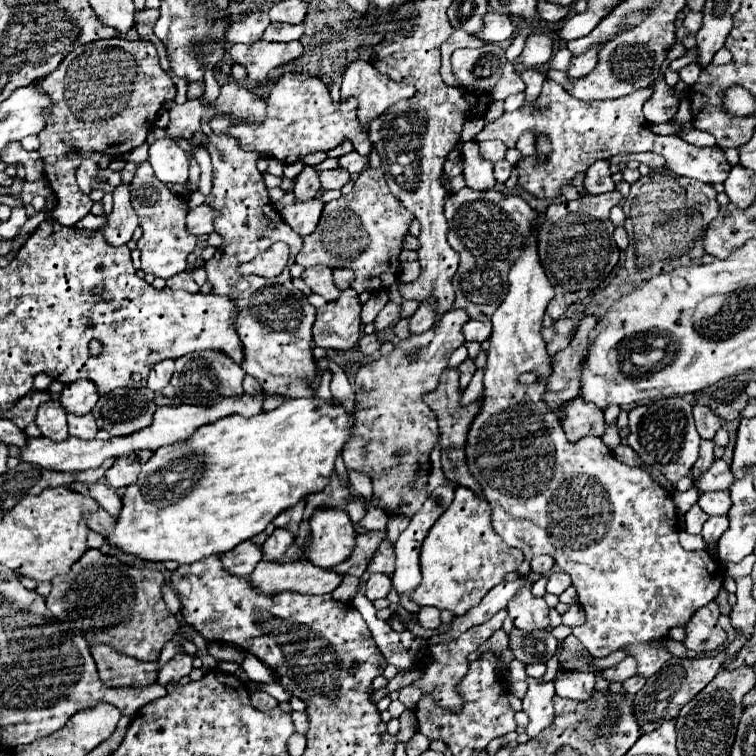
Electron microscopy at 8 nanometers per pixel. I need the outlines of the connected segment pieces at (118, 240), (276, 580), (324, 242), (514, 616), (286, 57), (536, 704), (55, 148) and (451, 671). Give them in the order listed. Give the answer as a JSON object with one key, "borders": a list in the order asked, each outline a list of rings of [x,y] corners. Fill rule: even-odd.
{"borders":[[[[120,185],[114,189],[114,211],[108,215],[106,225],[100,229],[104,239],[118,247],[118,245],[126,245],[134,231],[138,229],[138,215],[130,205],[130,191],[128,185]]],[[[260,561],[250,581],[262,593],[274,591],[298,591],[302,595],[326,595],[332,593],[344,575],[328,569],[314,567],[310,561],[292,561],[292,563],[268,563]]],[[[366,167],[354,181],[354,189],[340,199],[324,205],[320,223],[314,233],[304,237],[304,247],[296,255],[296,263],[302,267],[326,265],[354,271],[350,287],[356,293],[376,293],[388,289],[398,281],[400,251],[408,235],[414,215],[406,211],[398,197],[394,197],[386,183],[382,167]]],[[[530,573],[526,583],[518,589],[518,593],[508,603],[508,615],[516,629],[534,631],[548,627],[548,605],[542,597],[532,595],[532,585],[540,579],[538,573]]],[[[256,41],[252,45],[232,45],[228,51],[234,63],[242,63],[248,69],[248,77],[254,81],[266,79],[278,67],[298,59],[302,55],[302,43],[268,43]]],[[[528,679],[528,693],[524,697],[524,713],[530,717],[530,723],[526,727],[526,733],[530,737],[536,737],[542,729],[546,729],[552,723],[554,707],[554,683],[538,683],[538,679]]],[[[122,37],[94,41],[74,49],[40,85],[54,99],[50,123],[40,131],[38,151],[46,165],[44,175],[56,195],[52,217],[66,227],[74,227],[94,205],[88,195],[80,195],[76,185],[76,169],[80,163],[92,153],[114,152],[119,156],[142,145],[162,105],[176,97],[176,85],[160,67],[152,43],[128,41]],[[140,105],[146,107],[146,111],[136,113],[136,123],[130,123],[130,109]],[[66,175],[72,179],[60,179]]],[[[506,609],[498,611],[498,615],[494,615],[490,621],[486,621],[486,623],[482,623],[478,627],[472,627],[470,631],[460,635],[456,641],[432,645],[430,647],[430,655],[434,655],[434,663],[418,665],[422,669],[422,679],[416,681],[416,685],[420,685],[424,693],[434,695],[434,699],[438,699],[438,703],[442,703],[442,707],[458,707],[458,703],[462,703],[462,699],[458,699],[458,695],[454,695],[454,683],[458,683],[458,679],[466,673],[466,667],[468,667],[468,659],[466,657],[472,651],[476,651],[486,639],[490,639],[494,631],[502,629],[504,617],[506,617]]]]}

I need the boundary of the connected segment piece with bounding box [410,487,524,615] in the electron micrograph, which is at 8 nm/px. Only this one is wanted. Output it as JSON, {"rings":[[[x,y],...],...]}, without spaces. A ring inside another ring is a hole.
{"rings":[[[466,487],[456,489],[452,505],[428,531],[420,551],[422,581],[410,593],[410,599],[418,605],[438,607],[440,611],[452,611],[464,615],[470,607],[478,605],[482,597],[502,583],[504,575],[516,571],[524,561],[522,551],[508,547],[492,529],[490,505]]]}

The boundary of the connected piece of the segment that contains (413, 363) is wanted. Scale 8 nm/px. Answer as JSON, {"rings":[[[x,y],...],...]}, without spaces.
{"rings":[[[450,311],[440,319],[436,329],[422,335],[410,335],[408,339],[398,341],[388,355],[358,367],[354,379],[354,427],[342,457],[348,469],[372,475],[372,487],[380,497],[380,509],[388,515],[414,515],[428,497],[426,473],[430,473],[430,451],[440,433],[436,415],[426,407],[422,395],[434,391],[452,351],[466,343],[462,333],[466,321],[470,321],[466,311]]]}

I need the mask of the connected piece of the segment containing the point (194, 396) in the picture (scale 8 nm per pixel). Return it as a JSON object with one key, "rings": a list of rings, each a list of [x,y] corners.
{"rings":[[[202,351],[194,355],[184,355],[176,359],[176,371],[172,375],[172,385],[176,389],[176,397],[186,405],[204,405],[212,407],[214,403],[220,403],[224,397],[240,397],[244,393],[242,381],[244,371],[232,359],[226,359],[222,353],[214,351]]]}

